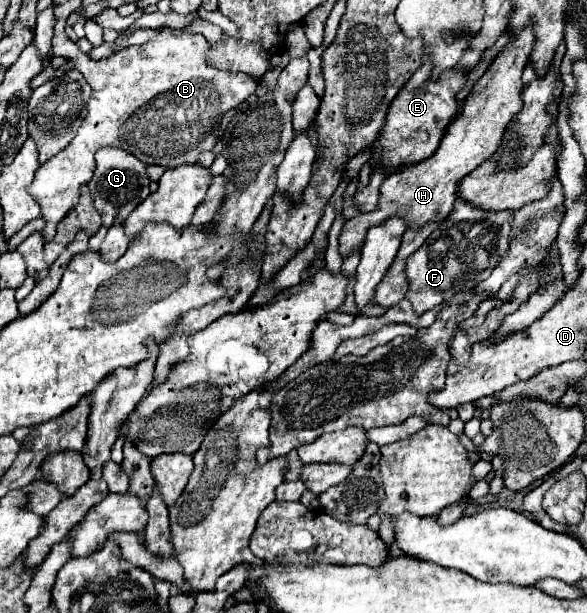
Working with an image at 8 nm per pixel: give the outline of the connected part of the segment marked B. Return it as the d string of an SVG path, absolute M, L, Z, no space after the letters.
M57 20L52 38L52 54L66 56L76 64L92 88L88 116L82 120L72 142L36 170L30 194L40 202L46 228L44 240L56 234L56 224L78 204L80 186L88 184L94 172L94 152L100 146L116 146L134 154L144 164L176 168L196 162L204 150L216 144L216 128L224 114L248 100L258 80L248 74L218 70L206 60L210 44L202 34L190 30L158 30L156 38L142 46L128 46L110 58L92 60L64 32L66 20Z

